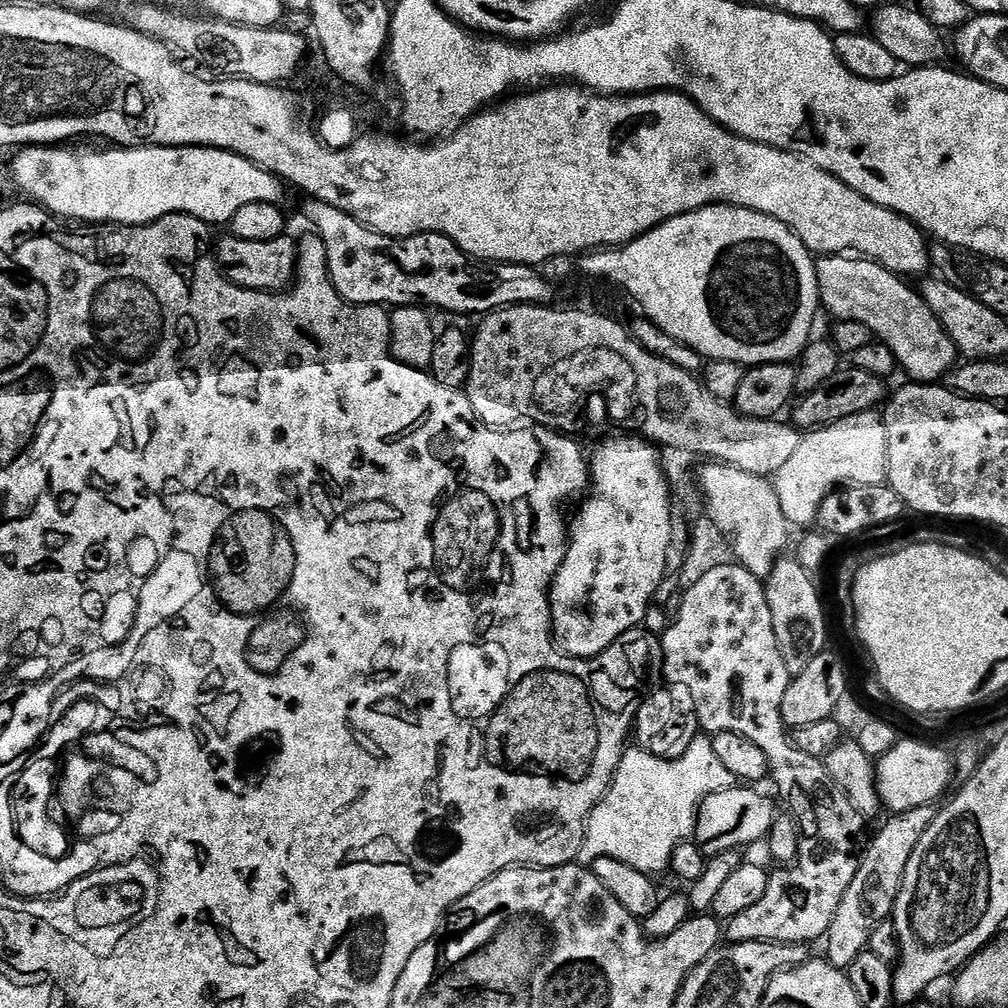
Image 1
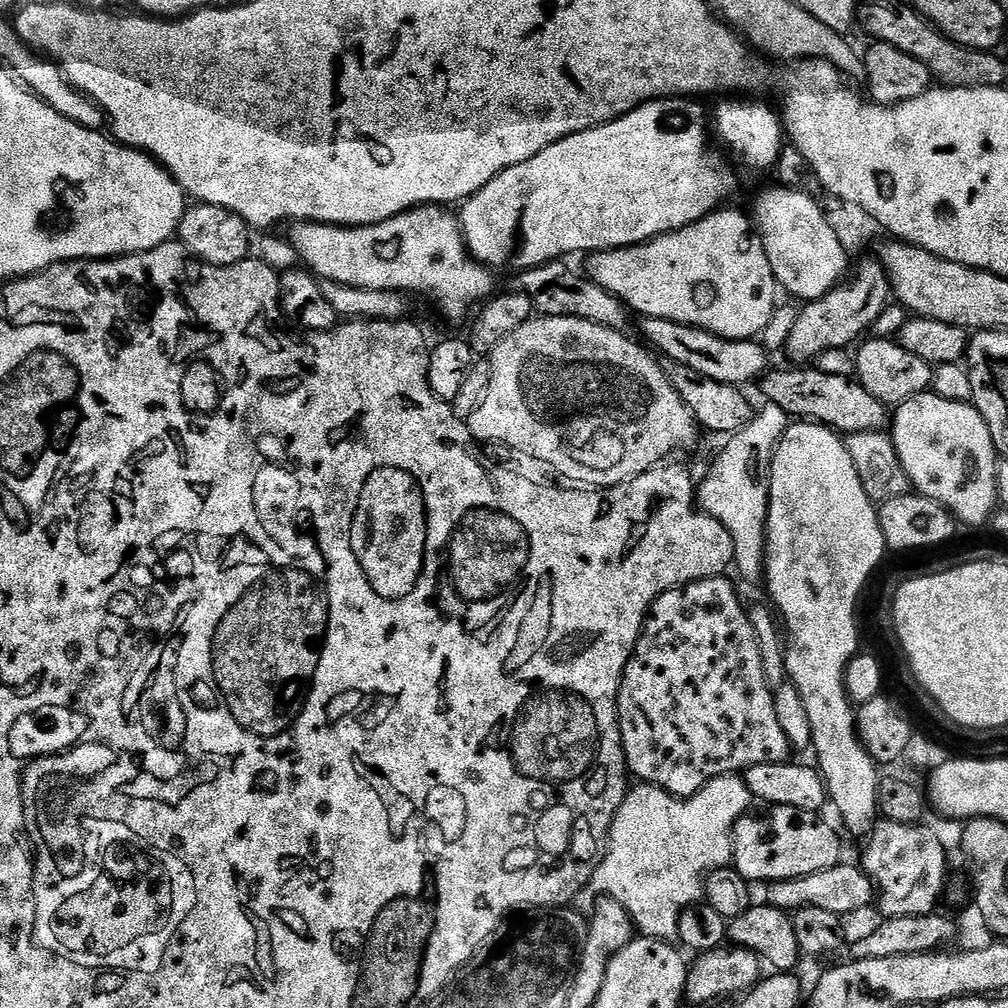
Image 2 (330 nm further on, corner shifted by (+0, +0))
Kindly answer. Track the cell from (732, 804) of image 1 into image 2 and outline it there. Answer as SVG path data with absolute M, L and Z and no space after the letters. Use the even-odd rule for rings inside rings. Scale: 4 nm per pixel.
M790 806L773 807L765 816L745 814L732 827L732 864L749 882L789 880L841 863L836 832L815 812Z

